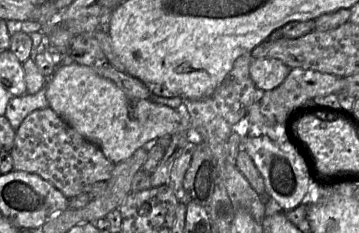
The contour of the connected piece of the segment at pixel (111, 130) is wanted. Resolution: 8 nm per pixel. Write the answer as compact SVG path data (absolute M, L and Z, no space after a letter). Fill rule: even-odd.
M76 62L58 66L47 81L46 98L49 107L84 139L97 145L114 164L128 159L150 140L192 129L184 105L174 109L150 100L131 100L112 81Z

